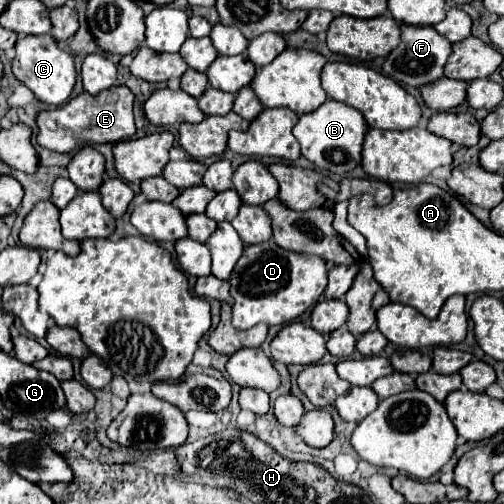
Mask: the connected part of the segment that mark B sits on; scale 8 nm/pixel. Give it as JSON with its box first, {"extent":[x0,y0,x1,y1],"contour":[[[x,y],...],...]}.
{"extent":[293,99,367,175],"contour":[[[333,99],[325,101],[325,105],[317,109],[317,113],[307,113],[305,117],[299,117],[299,123],[293,129],[293,135],[301,145],[301,155],[307,157],[317,169],[331,171],[337,175],[353,171],[357,165],[361,165],[365,133],[367,133],[365,117],[361,117],[357,109]]]}

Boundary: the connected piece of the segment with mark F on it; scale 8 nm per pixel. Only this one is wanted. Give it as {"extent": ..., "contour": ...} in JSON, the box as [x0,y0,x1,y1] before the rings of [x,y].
{"extent":[383,25,451,87],"contour":[[[407,25],[401,33],[401,43],[397,45],[397,49],[393,49],[387,55],[383,63],[383,73],[393,77],[397,83],[411,85],[411,87],[423,87],[443,77],[443,67],[449,55],[451,55],[451,43],[445,41],[445,37],[441,37],[433,27]]]}

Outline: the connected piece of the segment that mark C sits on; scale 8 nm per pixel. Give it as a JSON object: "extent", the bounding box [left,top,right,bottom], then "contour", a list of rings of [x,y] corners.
{"extent":[13,33,77,105],"contour":[[[49,33],[21,37],[15,45],[15,51],[17,55],[13,59],[13,73],[23,85],[27,85],[35,93],[39,101],[47,105],[63,105],[71,97],[71,91],[77,81],[73,57],[69,51],[61,49]]]}

